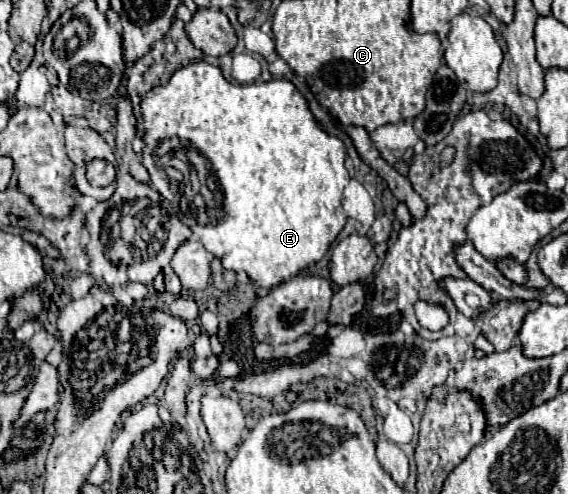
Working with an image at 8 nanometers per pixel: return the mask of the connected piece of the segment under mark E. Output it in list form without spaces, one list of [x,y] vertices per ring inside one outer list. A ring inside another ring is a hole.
[[[196,61],[176,71],[168,85],[152,89],[142,99],[142,115],[146,129],[142,165],[150,173],[150,185],[172,203],[178,217],[190,227],[204,249],[222,261],[224,269],[236,273],[244,271],[260,287],[272,289],[306,269],[310,263],[320,261],[344,229],[346,215],[342,209],[342,191],[350,183],[350,175],[344,167],[346,147],[338,137],[328,135],[318,127],[306,99],[290,81],[272,79],[266,83],[232,85],[218,67]],[[172,137],[190,141],[198,151],[204,151],[216,171],[222,189],[222,207],[220,211],[214,207],[210,215],[204,215],[204,223],[200,223],[198,213],[184,213],[180,203],[182,197],[174,197],[168,175],[164,175],[164,169],[156,163],[158,143]]]

